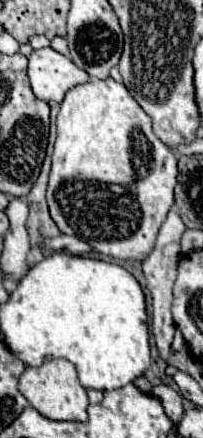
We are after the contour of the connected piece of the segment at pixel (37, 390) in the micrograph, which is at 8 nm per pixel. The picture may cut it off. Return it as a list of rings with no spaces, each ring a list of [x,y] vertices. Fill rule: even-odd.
[[[50,359],[40,367],[26,367],[20,375],[20,393],[28,399],[28,403],[46,419],[54,421],[86,421],[88,419],[88,395],[80,385],[76,367],[68,359]]]

